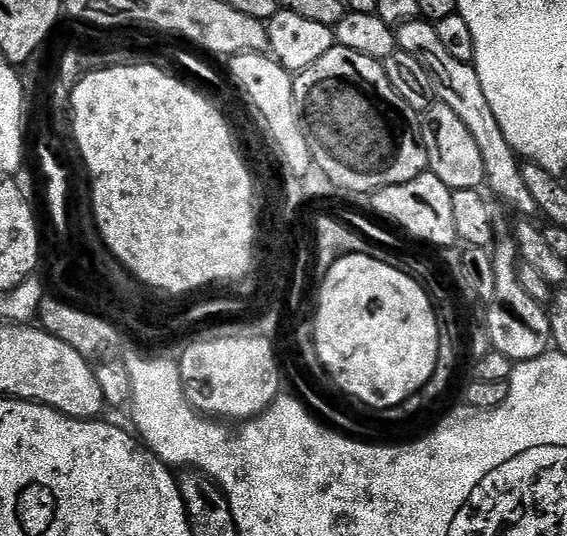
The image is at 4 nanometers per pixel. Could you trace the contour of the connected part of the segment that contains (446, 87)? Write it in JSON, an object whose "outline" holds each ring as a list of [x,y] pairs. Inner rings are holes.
{"outline":[[[417,18],[400,24],[395,29],[397,49],[410,54],[410,58],[415,58],[422,65],[426,74],[430,74],[437,101],[450,106],[450,110],[454,110],[454,114],[462,118],[466,130],[470,130],[474,143],[482,154],[484,184],[487,191],[492,191],[498,199],[505,200],[510,207],[517,208],[521,217],[535,217],[537,211],[534,197],[530,195],[530,190],[526,190],[526,182],[522,182],[521,157],[517,156],[510,142],[506,142],[506,134],[502,134],[502,126],[498,126],[498,118],[494,118],[494,110],[490,110],[490,102],[486,102],[486,93],[482,91],[482,82],[478,82],[475,67],[466,62],[458,62],[458,58],[454,58],[442,47],[442,41],[438,39],[438,30],[431,20]]]}

